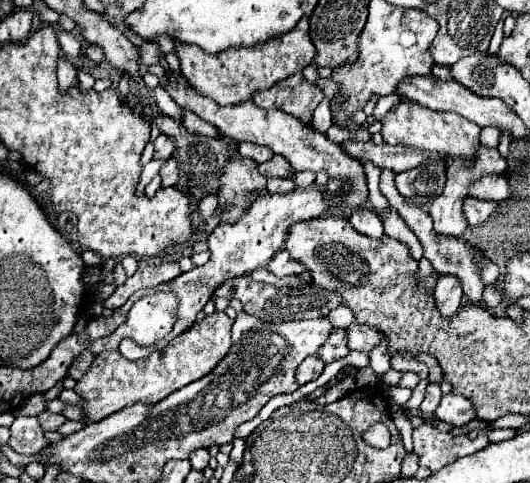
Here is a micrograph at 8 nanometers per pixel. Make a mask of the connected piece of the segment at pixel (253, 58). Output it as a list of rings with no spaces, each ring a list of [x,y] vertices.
[[[304,16],[296,24],[296,28],[292,32],[286,32],[282,38],[268,40],[266,44],[258,44],[254,48],[228,48],[218,56],[210,56],[198,46],[176,42],[176,54],[182,64],[182,76],[198,94],[212,98],[218,106],[250,102],[254,92],[272,88],[282,78],[288,78],[312,64],[316,48],[312,44],[308,26],[308,18]]]

